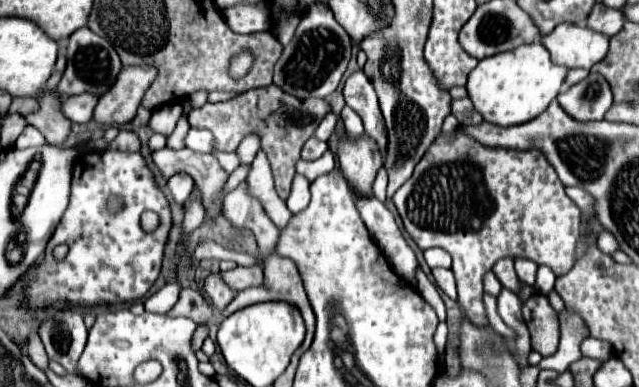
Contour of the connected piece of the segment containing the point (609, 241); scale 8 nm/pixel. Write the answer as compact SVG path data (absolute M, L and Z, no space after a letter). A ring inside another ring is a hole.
M602 230L600 236L598 236L598 248L600 248L604 254L612 254L614 250L618 250L618 242L616 242L616 238L614 238L610 232Z

